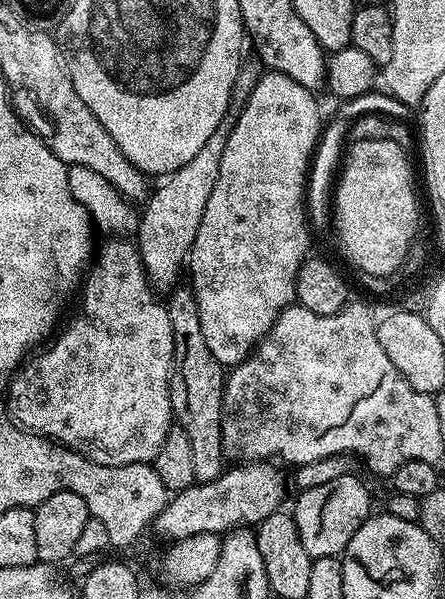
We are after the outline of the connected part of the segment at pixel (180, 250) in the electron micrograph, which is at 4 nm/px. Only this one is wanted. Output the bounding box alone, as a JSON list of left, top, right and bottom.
[134,119,233,294]

